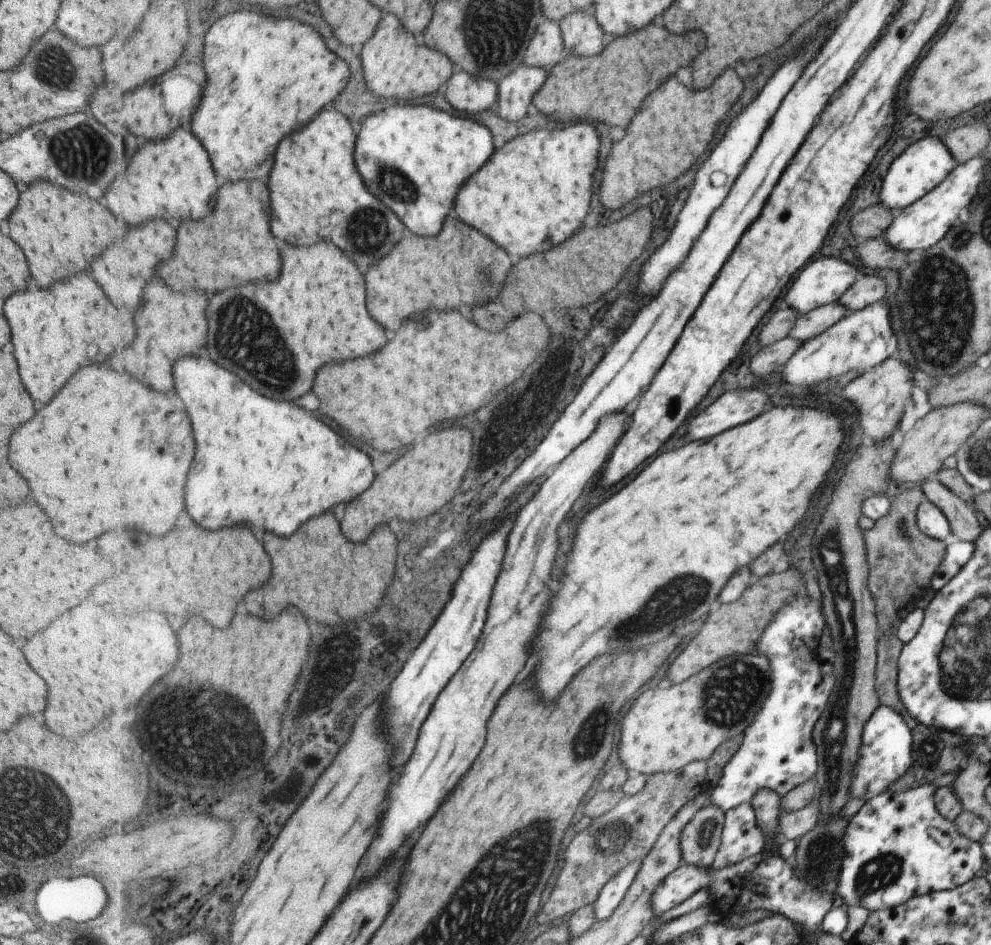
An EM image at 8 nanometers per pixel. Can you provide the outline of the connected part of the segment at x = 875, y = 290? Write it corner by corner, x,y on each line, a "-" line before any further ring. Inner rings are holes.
863,275
837,301
847,312
857,311
867,307
877,300
885,298
885,284
879,276

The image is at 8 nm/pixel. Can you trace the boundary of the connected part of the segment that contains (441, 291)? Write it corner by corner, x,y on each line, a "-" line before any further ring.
453,214
446,220
444,229
439,235
405,238
403,244
399,244
399,248
395,248
395,252
391,252
387,260
383,260
383,264
371,268
371,272
367,274
367,288
369,288
367,304
375,320
379,320
387,330
397,332
403,326
405,318
413,316
415,312
435,310
435,308
447,310
447,308
461,308
461,306
471,308
477,304
479,306
489,304
491,300
494,303
499,302
499,294
503,292
511,270
513,270
513,260
509,258
504,248

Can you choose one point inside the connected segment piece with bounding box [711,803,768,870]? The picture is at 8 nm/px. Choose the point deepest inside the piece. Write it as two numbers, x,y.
742,838

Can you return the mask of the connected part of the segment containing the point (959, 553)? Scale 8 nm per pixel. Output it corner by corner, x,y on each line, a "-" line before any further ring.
950,539
946,545
946,552
937,565
933,576
930,578
931,589
939,591
940,588
951,580
957,571
968,562
974,549
973,543

